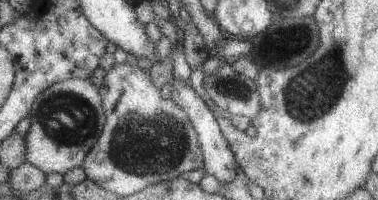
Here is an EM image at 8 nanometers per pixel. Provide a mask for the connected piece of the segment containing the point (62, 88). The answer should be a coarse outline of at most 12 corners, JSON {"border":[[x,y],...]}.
{"border":[[89,79],[50,86],[31,109],[27,160],[84,166],[106,125]]}

